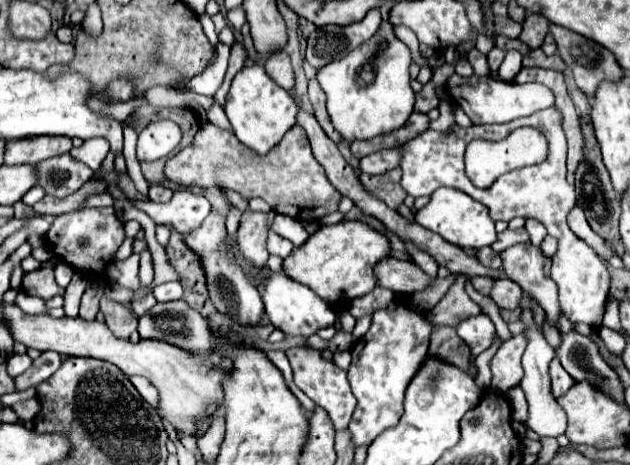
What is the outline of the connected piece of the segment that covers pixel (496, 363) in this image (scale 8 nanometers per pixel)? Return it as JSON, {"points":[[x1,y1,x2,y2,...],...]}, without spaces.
{"points":[[520,333,500,345,500,349,496,351,490,363,492,372,490,389,494,393,506,393,510,387,518,385,518,381,522,379,520,359,522,359,522,353,526,351,526,345,528,345,526,333]]}

